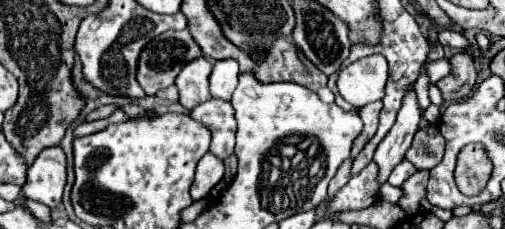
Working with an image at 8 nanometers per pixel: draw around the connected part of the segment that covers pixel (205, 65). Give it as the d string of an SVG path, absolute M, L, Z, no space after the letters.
M198 56L194 58L194 62L188 62L178 74L176 86L180 92L180 104L186 110L192 110L194 106L210 98L210 92L208 92L210 70L212 70L212 62L206 60L206 56Z

